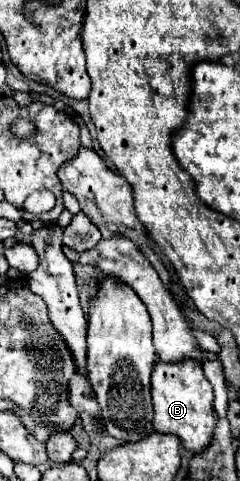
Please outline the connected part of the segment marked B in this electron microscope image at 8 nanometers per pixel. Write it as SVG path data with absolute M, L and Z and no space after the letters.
M158 360L152 370L152 402L156 432L178 436L182 446L192 454L200 454L210 446L218 414L214 410L212 384L206 380L200 364L194 364L194 360L182 360L178 364Z

